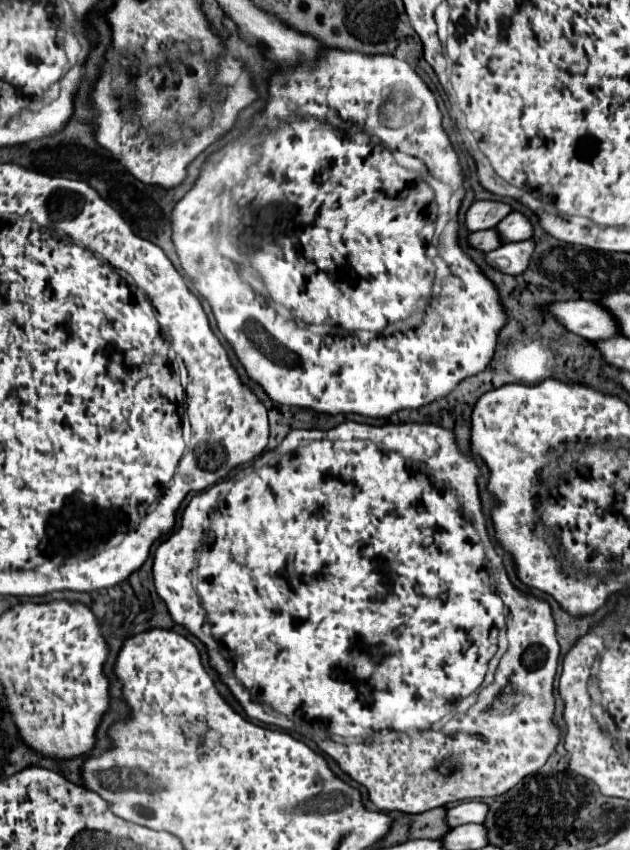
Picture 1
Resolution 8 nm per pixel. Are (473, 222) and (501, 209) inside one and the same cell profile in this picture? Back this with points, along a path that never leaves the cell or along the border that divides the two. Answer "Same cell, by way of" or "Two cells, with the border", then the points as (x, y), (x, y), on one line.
Same cell, by way of (482, 225)

